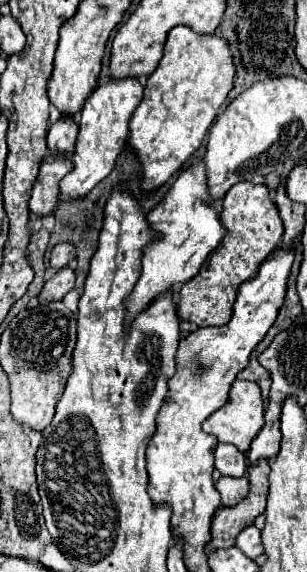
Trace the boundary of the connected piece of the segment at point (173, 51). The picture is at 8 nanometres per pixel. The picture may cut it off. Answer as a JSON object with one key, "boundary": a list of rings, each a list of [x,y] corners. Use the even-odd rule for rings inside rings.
{"boundary":[[[179,25],[169,31],[163,57],[149,75],[143,99],[129,121],[129,149],[141,165],[141,191],[163,187],[169,177],[201,147],[207,129],[217,117],[227,93],[233,89],[235,65],[227,41],[217,35],[197,35]]]}

